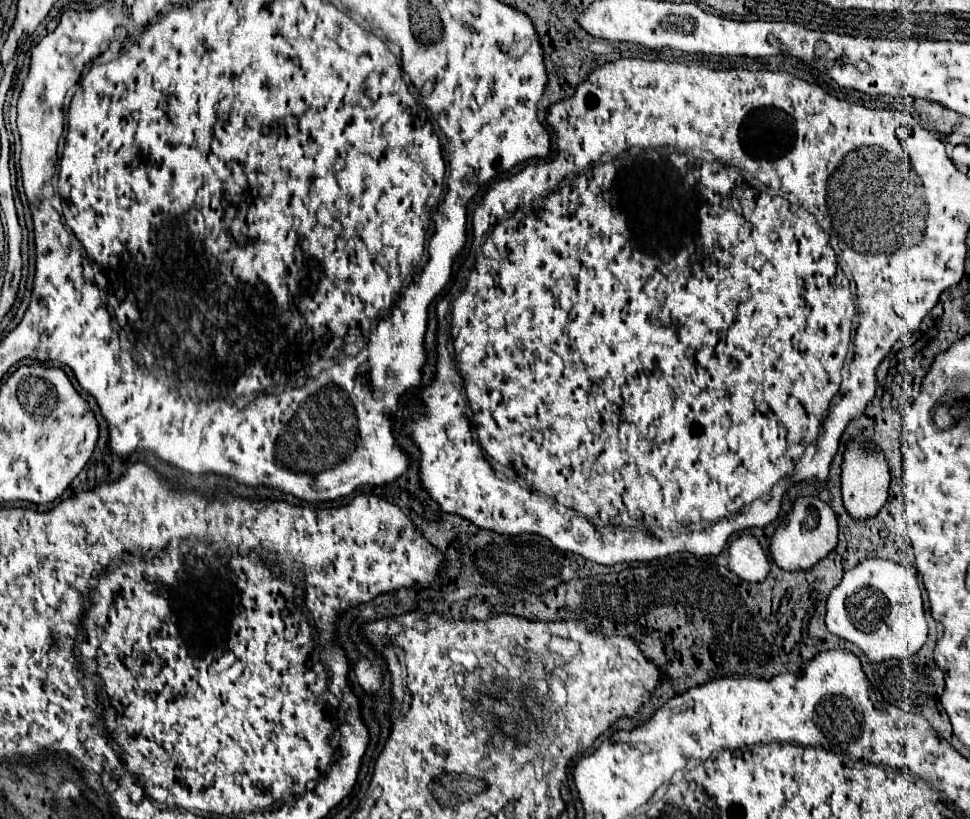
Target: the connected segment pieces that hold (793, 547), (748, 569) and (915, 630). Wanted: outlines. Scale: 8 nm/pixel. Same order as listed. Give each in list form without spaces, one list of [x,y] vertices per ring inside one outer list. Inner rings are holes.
[[[798,497],[784,523],[776,529],[770,541],[770,553],[772,561],[788,571],[798,571],[798,569],[810,569],[814,563],[824,559],[838,543],[838,515],[834,509],[820,501],[818,497]]]
[[[740,537],[730,543],[730,571],[748,583],[758,583],[770,573],[770,555],[756,537]]]
[[[864,559],[832,589],[826,605],[828,631],[858,645],[874,663],[892,657],[912,657],[926,643],[928,625],[916,575],[896,561]]]

